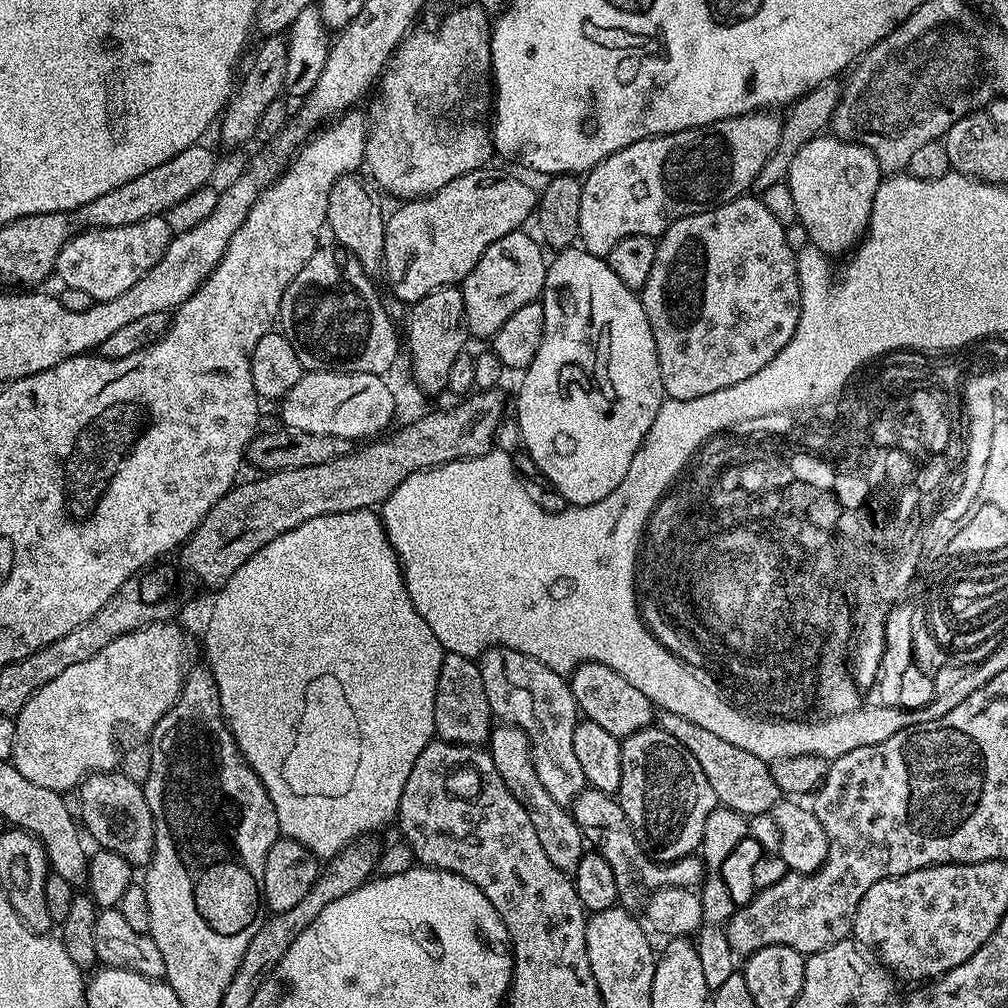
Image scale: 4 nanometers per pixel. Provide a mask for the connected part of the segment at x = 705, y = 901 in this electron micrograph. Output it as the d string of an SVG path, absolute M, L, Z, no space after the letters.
M718 806L711 812L710 818L706 818L706 826L702 829L702 842L698 849L698 855L704 861L707 871L704 873L704 883L698 889L698 895L702 902L703 924L700 925L700 931L696 934L695 945L701 959L706 984L709 991L712 992L722 986L722 983L726 982L726 979L730 978L730 974L736 970L736 964L734 964L736 958L724 927L731 920L736 905L719 870L740 840L748 836L749 830L746 824L748 824L747 819L740 813Z

